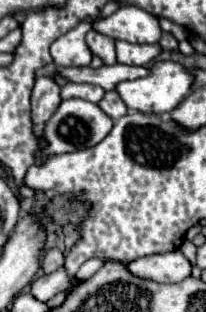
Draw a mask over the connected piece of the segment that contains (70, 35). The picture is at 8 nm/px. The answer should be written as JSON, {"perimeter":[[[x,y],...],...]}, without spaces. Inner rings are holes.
{"perimeter":[[[88,21],[80,23],[78,27],[70,29],[68,33],[60,35],[52,47],[50,47],[50,55],[54,59],[56,65],[60,67],[80,67],[80,65],[90,65],[92,61],[92,53],[84,41],[86,33],[92,29],[92,25]]]}

